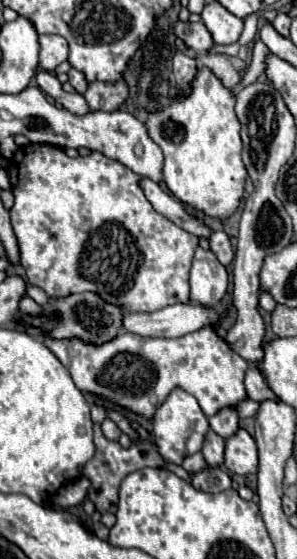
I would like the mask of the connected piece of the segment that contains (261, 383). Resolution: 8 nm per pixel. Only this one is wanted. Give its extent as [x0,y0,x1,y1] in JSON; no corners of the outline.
[245,367,275,401]

